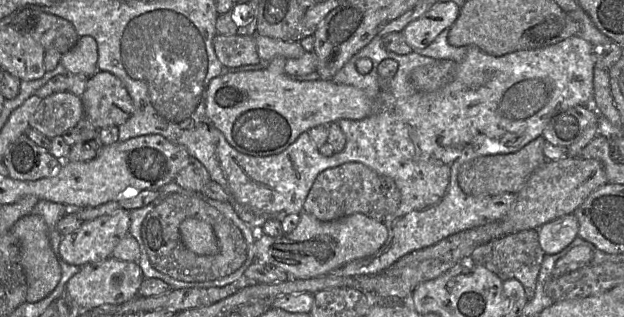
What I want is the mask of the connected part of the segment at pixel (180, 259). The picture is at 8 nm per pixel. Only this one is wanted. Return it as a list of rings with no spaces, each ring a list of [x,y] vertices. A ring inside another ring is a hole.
[[[180,194],[168,195],[144,218],[141,237],[153,268],[174,279],[186,282],[204,282],[226,277],[238,270],[247,258],[244,236],[229,218],[198,198]],[[186,218],[204,221],[213,228],[219,246],[217,254],[197,255],[185,247],[179,228]]]

